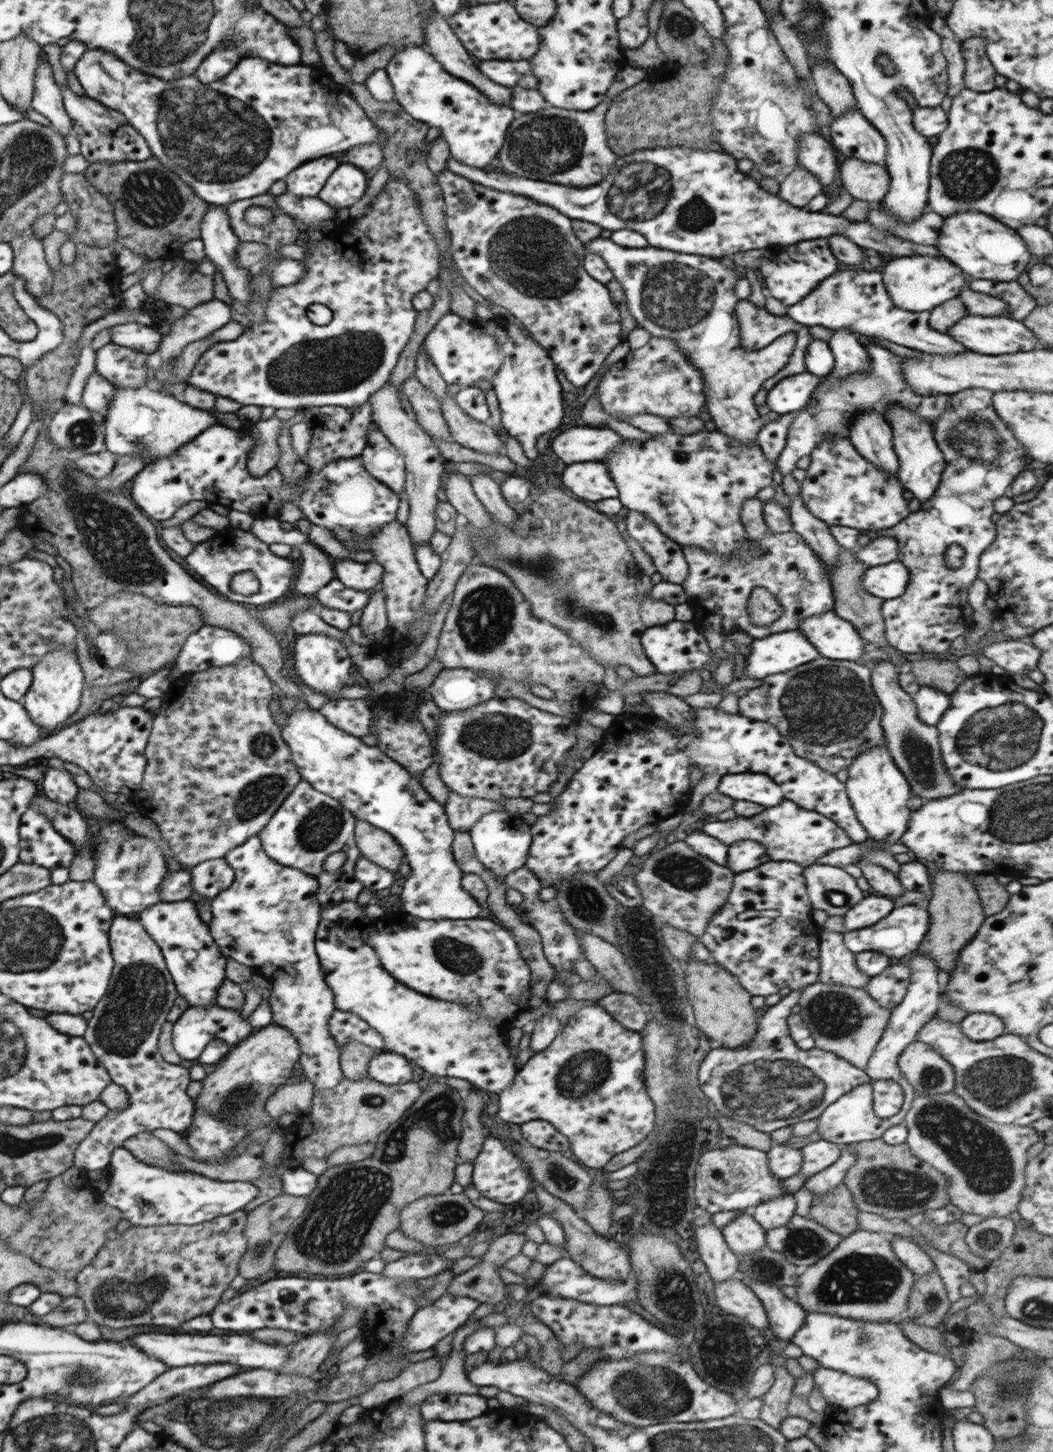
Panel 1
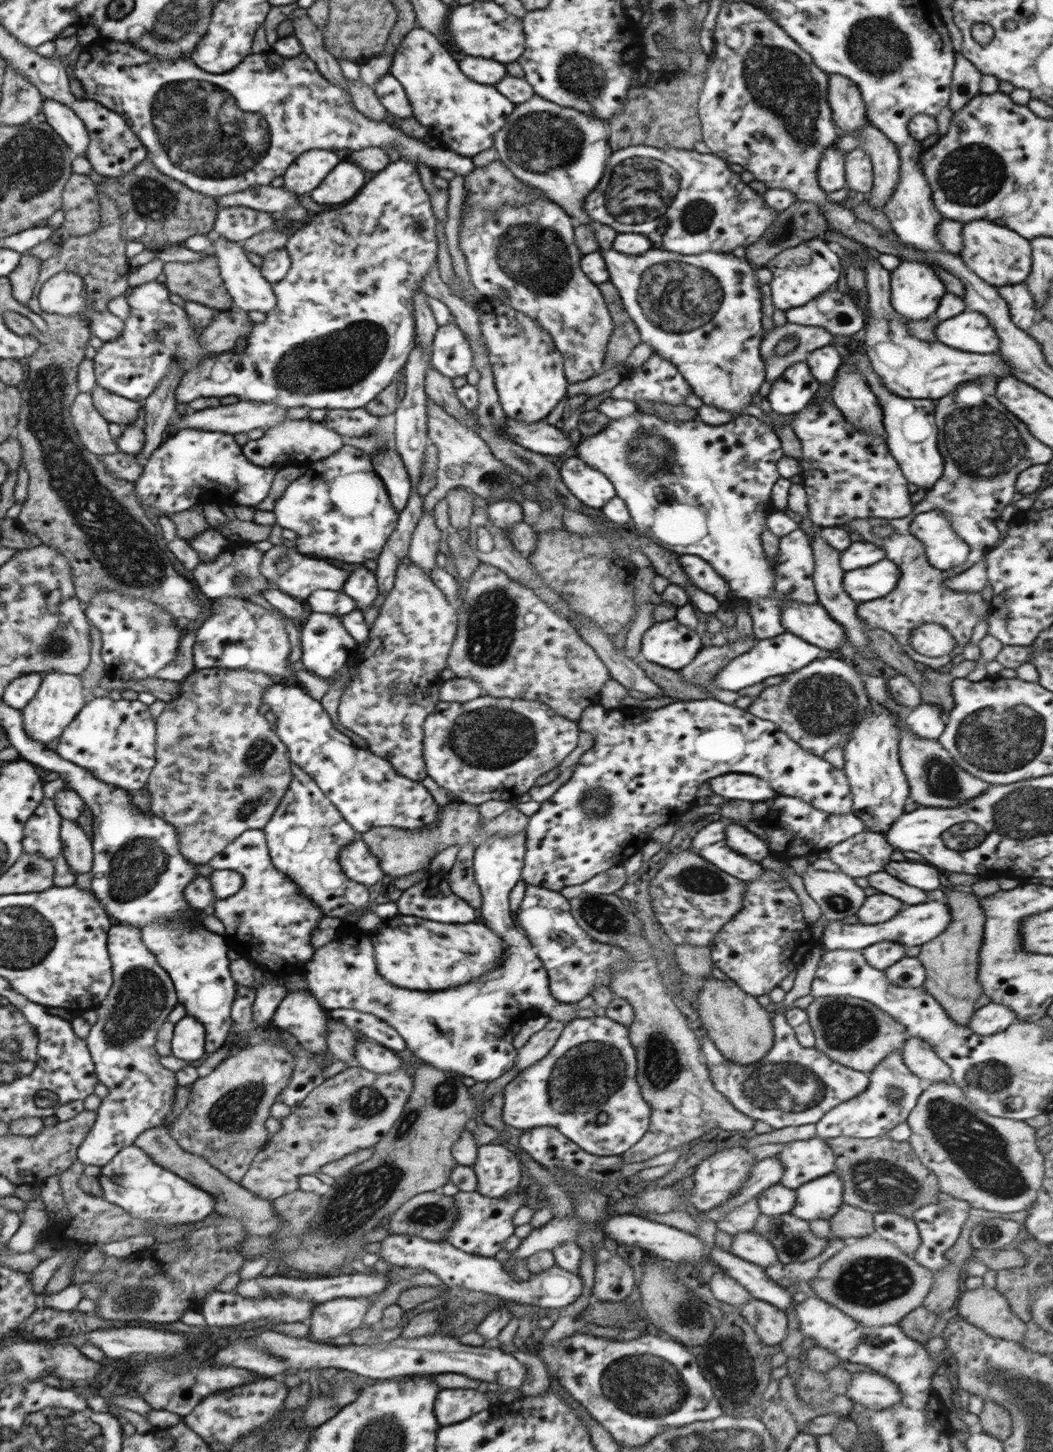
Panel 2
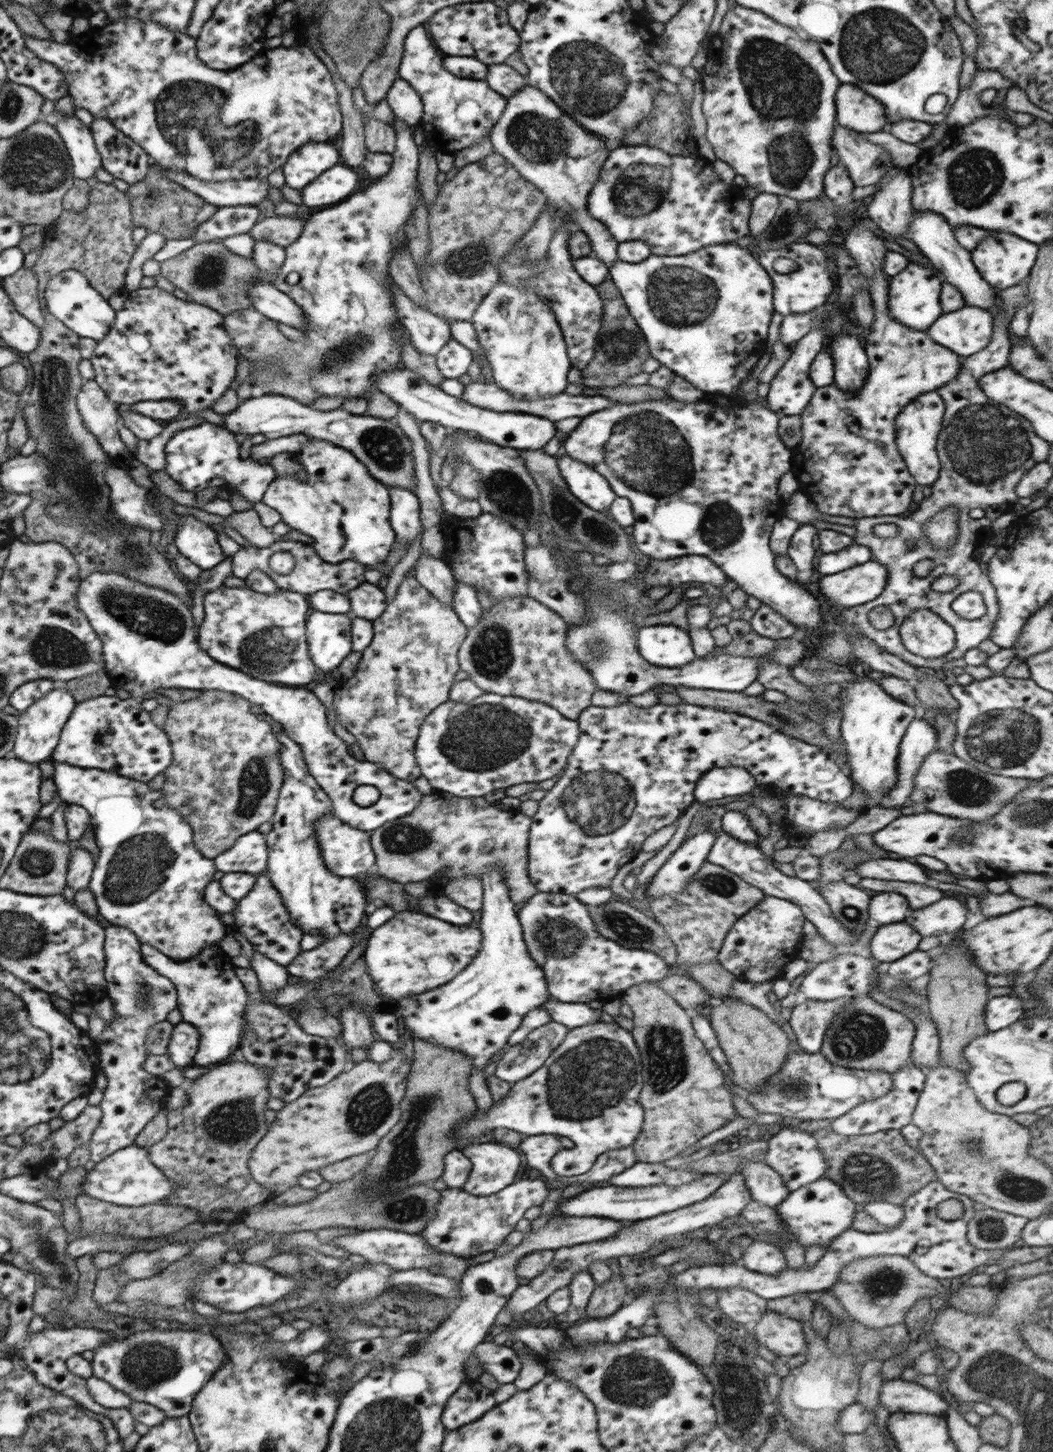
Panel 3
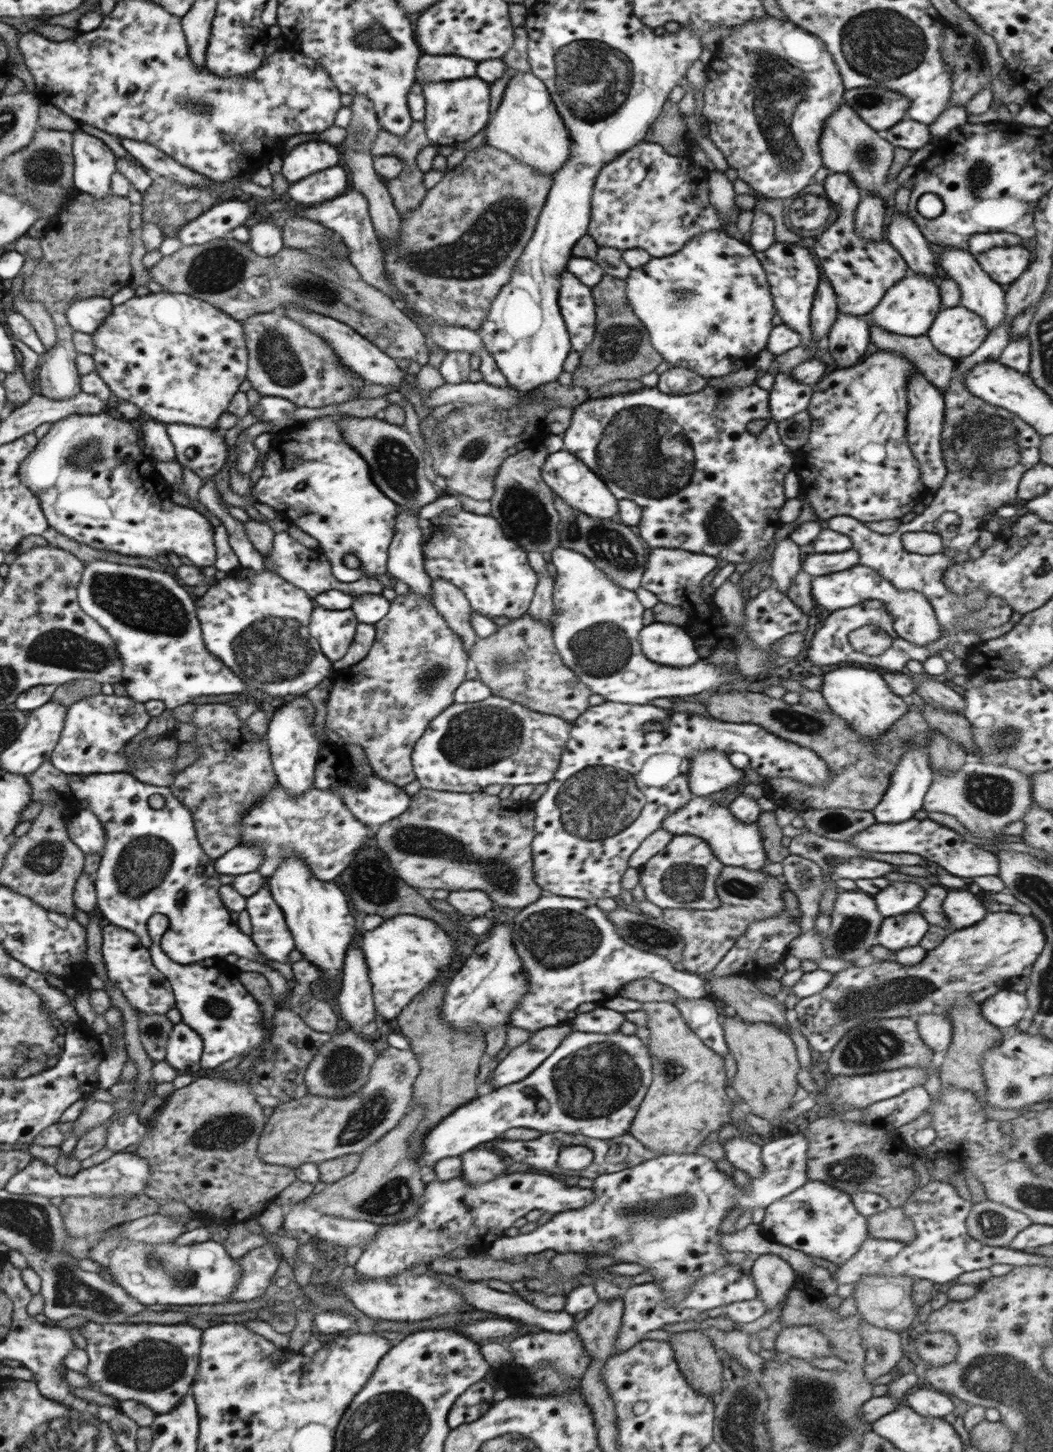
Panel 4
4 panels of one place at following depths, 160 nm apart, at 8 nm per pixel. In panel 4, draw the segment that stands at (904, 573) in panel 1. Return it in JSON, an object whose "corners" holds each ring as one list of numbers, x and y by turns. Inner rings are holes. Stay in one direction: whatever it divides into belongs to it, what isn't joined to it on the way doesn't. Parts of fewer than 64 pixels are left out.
{"corners":[[854,566,849,570,818,576,811,582,811,595,814,602,829,611,856,606,865,600,878,599,889,610,893,618,893,628,899,639,918,646,930,645,942,639,944,630,938,622,933,606,922,592,916,590,898,590,890,581,868,566]]}

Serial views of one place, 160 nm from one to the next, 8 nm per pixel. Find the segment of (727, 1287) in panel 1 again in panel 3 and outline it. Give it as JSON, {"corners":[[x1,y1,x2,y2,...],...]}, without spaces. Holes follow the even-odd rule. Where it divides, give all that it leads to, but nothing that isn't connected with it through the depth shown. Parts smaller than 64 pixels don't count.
{"corners":[[767,1310,752,1326,757,1342,785,1359,806,1354,808,1344,803,1325,798,1320]]}

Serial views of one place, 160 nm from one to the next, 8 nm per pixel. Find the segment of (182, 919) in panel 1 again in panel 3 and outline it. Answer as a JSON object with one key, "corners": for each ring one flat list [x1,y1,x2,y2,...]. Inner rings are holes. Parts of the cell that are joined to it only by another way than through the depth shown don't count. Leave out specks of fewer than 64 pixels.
{"corners":[[141,943,141,953,154,970,171,980,177,989,177,1010,182,1014,183,1022,198,1029,199,1048,193,1062,197,1066,222,1064,240,1048,241,1030,246,1022,244,1012,250,997,237,978,231,958,219,944,204,947,196,956,182,960,170,958,148,943]]}

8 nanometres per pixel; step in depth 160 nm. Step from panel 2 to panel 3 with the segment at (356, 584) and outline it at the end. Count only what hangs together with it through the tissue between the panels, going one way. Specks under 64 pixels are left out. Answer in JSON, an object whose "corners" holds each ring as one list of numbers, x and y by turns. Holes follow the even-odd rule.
{"corners":[[367,581,362,582,346,595,351,602,350,615,352,617,375,621,386,610,384,590]]}

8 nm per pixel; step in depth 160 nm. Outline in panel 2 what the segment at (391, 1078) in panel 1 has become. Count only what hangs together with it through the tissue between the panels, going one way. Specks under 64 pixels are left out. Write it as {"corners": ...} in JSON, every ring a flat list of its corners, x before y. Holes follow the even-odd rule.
{"corners":[[359,1035,354,1058,358,1065,376,1074,388,1074,402,1068,398,1052,389,1050]]}

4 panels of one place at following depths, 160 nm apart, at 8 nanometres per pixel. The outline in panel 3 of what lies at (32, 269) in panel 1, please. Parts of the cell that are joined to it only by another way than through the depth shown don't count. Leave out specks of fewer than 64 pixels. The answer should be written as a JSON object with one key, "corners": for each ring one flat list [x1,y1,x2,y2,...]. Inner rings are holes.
{"corners":[[22,267,14,274,3,278,3,289,15,309,38,328,45,323,43,304,39,300,38,277,32,269]]}

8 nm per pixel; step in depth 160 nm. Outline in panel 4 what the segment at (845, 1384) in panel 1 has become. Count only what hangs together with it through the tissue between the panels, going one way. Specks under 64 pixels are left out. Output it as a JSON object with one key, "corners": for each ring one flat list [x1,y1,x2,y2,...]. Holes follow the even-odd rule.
{"corners":[[926,1388,905,1395,903,1405,909,1406,919,1415,936,1418,945,1418,954,1410,954,1402,944,1392]]}

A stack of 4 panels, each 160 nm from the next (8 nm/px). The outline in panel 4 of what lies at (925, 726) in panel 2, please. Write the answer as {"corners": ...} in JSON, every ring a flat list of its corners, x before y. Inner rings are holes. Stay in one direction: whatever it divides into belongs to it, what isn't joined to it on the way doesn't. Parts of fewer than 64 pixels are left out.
{"corners":[[912,749,904,753,892,771,890,784,883,797,872,810,878,823,898,824,910,820,917,810,923,808,923,800,933,780,931,760,928,751]]}

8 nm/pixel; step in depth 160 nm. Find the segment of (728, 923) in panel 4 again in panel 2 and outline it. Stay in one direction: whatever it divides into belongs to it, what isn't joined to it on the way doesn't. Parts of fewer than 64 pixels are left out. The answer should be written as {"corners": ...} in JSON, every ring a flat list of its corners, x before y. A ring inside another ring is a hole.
{"corners":[[690,848,681,850,666,861,649,884,653,913,666,942,707,947,720,927,740,912,746,889,744,881,726,874]]}

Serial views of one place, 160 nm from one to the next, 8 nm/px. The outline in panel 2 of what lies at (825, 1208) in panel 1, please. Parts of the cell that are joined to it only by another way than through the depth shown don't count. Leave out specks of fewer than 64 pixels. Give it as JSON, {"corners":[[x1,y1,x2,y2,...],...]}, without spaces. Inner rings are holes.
{"corners":[[842,1202,842,1204,839,1206,838,1212,830,1217,829,1224,831,1237,857,1239,858,1237,872,1235,875,1233,873,1213,844,1202]]}

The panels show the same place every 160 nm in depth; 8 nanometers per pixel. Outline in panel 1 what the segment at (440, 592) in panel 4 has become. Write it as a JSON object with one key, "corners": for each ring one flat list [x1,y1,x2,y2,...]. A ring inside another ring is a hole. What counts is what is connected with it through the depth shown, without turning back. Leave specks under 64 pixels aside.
{"corners":[[388,380,374,394,370,395,369,403,372,409,373,426,402,453,405,460,405,489,403,496,410,504,410,516,404,525,408,530,409,539,413,544,430,545,432,534,436,531,436,507,440,502,442,488,442,474,445,472,444,464,447,462,431,436,417,423,415,417,404,411,398,389]]}

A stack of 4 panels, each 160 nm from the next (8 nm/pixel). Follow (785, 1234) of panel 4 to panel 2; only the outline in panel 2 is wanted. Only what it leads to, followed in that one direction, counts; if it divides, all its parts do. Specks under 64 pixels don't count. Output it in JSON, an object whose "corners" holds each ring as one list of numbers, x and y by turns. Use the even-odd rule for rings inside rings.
{"corners":[[838,1173,805,1182,795,1190,796,1202,791,1213,805,1221,822,1218,829,1222,843,1202,843,1182]]}

